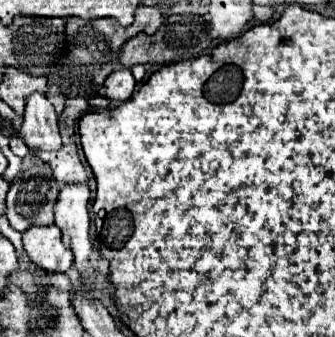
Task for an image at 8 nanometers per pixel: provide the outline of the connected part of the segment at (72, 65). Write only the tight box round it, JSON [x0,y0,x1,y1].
[48,18,144,114]

